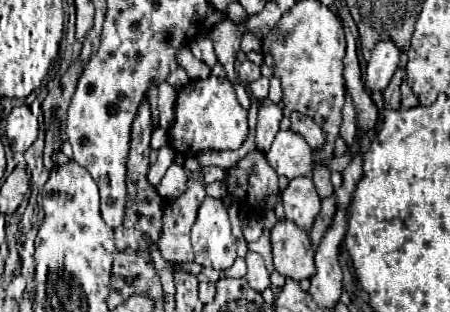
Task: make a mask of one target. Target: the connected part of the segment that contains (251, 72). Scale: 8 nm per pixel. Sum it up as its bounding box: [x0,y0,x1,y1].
[237,61,261,85]

